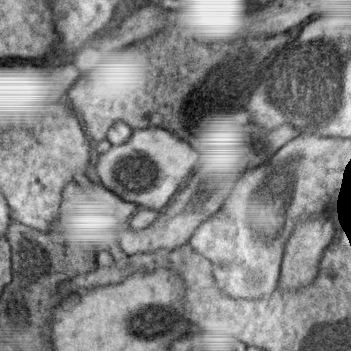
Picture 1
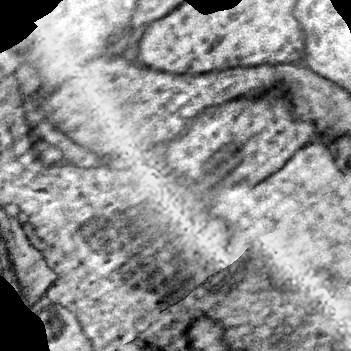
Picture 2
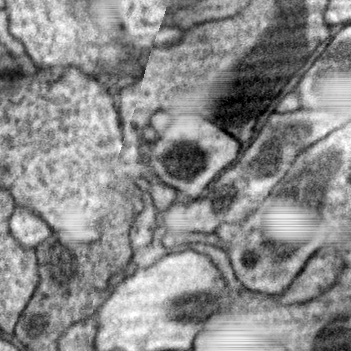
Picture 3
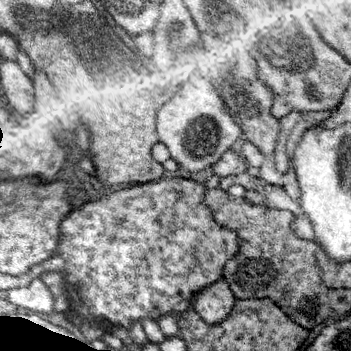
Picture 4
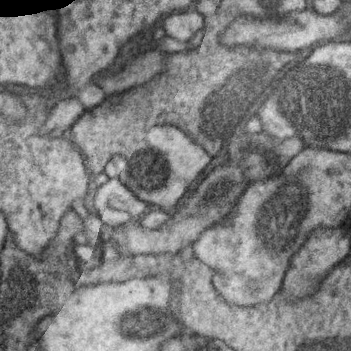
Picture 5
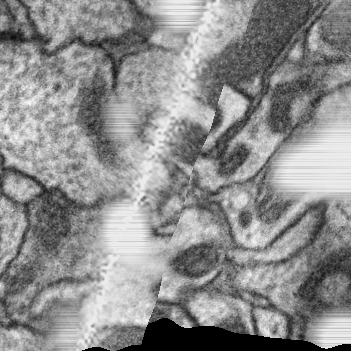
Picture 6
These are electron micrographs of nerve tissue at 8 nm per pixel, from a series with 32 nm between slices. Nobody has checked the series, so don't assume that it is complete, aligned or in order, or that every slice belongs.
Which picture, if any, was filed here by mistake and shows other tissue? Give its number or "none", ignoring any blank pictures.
2

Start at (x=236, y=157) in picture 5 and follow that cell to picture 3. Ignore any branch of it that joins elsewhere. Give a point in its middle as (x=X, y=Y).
(x=309, y=126)

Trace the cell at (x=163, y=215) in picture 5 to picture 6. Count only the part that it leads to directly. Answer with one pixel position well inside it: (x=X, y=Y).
(x=173, y=208)

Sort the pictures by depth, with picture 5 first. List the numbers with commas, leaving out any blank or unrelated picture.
5, 1, 4, 3, 6

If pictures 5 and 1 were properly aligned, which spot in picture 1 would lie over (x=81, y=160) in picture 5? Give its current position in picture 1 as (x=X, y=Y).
(x=79, y=126)

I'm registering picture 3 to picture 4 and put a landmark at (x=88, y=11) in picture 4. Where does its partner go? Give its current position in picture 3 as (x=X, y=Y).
(x=307, y=44)

